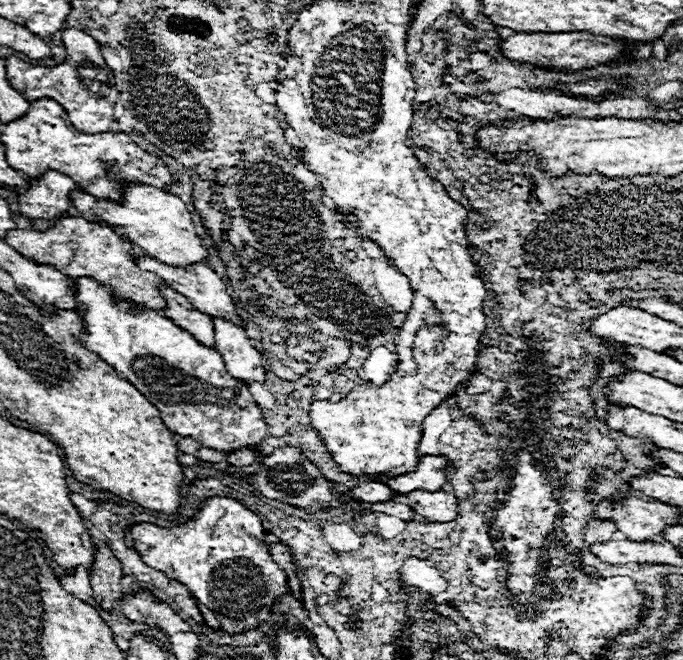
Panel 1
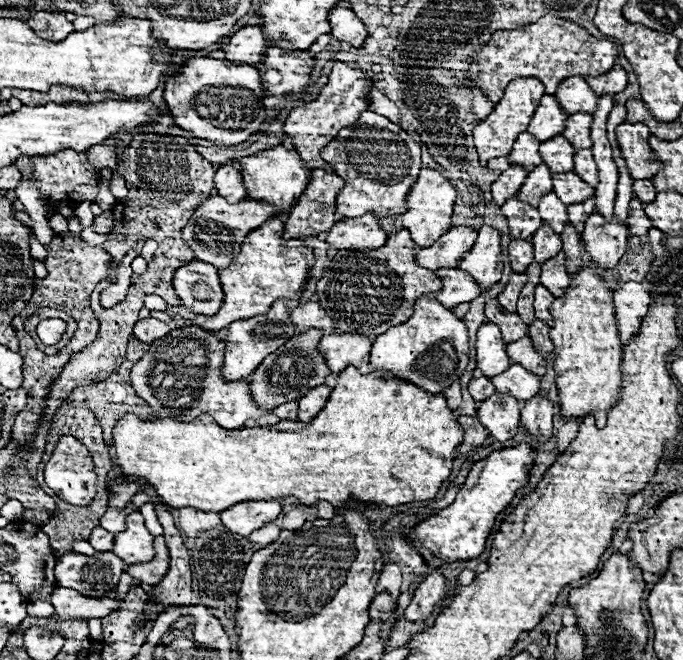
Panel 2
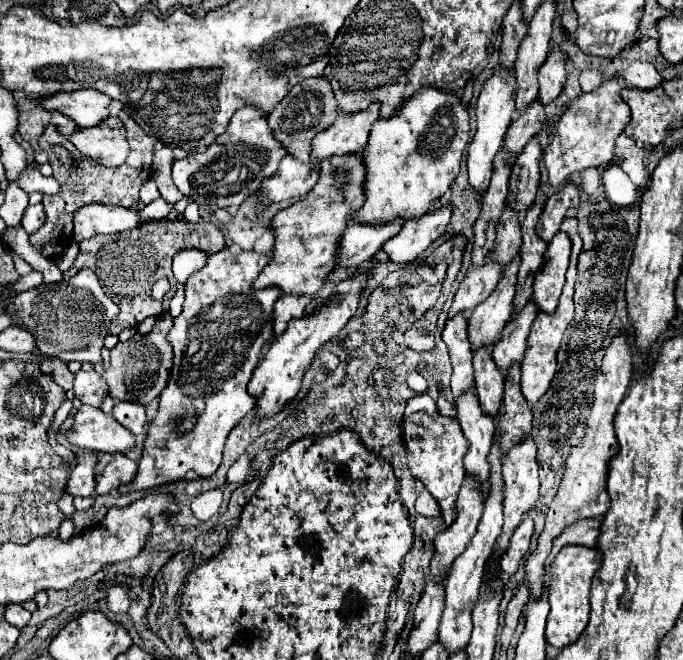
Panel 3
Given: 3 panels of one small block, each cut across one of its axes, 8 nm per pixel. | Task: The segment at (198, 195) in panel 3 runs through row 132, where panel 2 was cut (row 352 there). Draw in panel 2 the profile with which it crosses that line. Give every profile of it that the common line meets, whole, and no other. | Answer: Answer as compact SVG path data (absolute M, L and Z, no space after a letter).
M284 302L272 304L270 312L264 316L252 316L246 320L236 320L228 326L228 334L224 338L224 362L222 362L222 378L224 380L244 380L248 378L264 356L276 352L282 344L286 344L294 336L294 324L288 320L288 310Z

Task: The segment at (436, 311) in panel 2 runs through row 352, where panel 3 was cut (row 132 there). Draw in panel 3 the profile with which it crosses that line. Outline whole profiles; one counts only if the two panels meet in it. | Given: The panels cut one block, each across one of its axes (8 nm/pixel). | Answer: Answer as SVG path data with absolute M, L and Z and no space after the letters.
M420 88L420 92L416 92L416 96L412 96L412 100L408 100L408 104L404 104L404 108L392 116L392 120L378 120L372 126L370 140L362 152L362 162L366 168L362 188L366 200L364 206L350 216L350 220L358 224L380 226L394 220L414 220L424 216L456 180L460 172L462 150L468 144L468 132L468 108L462 104L460 94L444 96L444 92L436 92L434 88Z

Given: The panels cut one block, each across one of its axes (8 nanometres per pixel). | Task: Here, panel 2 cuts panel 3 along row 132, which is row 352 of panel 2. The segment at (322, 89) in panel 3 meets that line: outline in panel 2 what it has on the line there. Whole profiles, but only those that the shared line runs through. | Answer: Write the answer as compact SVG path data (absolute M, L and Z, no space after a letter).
M312 328L302 336L292 336L288 344L272 352L272 356L264 358L264 362L256 368L250 380L252 400L260 410L274 410L286 402L298 402L302 396L308 394L310 388L316 388L316 384L326 384L330 372L324 364L324 358L318 354L320 338L322 332L318 328Z

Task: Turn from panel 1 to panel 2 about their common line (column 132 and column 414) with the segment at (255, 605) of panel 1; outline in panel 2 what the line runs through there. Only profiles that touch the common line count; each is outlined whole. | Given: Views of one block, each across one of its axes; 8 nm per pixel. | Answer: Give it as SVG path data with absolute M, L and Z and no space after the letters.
M520 444L514 448L496 450L488 458L477 461L464 480L460 492L456 494L456 500L436 516L418 522L410 530L408 538L418 540L422 548L426 548L432 556L448 564L456 560L478 558L484 552L486 538L492 530L498 512L502 512L512 502L518 488L528 484L528 474L532 468L530 454L530 446Z

